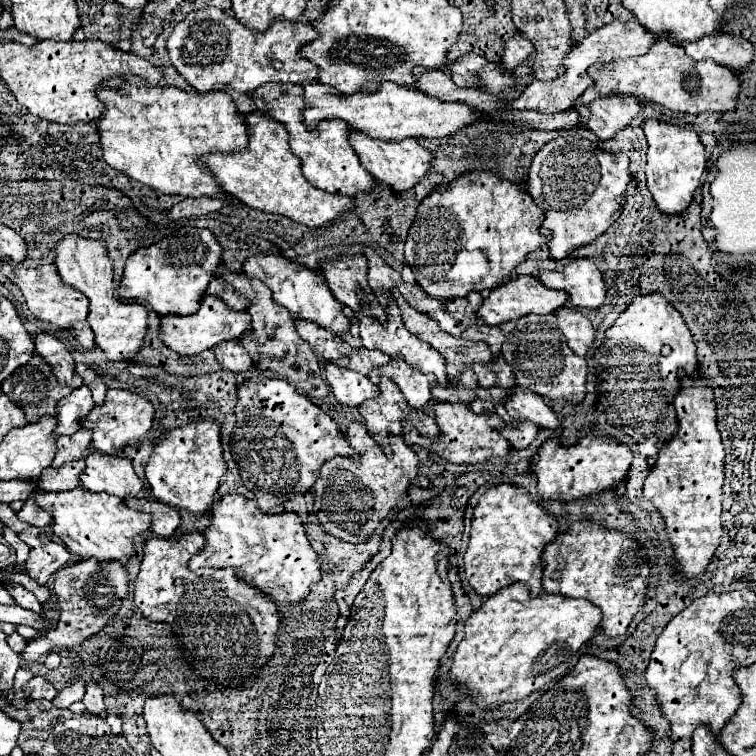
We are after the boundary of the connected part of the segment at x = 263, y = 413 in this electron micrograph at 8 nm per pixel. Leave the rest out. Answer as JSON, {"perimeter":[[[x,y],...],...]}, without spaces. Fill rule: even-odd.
{"perimeter":[[[251,378],[239,386],[237,398],[237,424],[231,432],[231,454],[239,466],[245,488],[265,512],[273,512],[275,506],[311,492],[319,468],[327,460],[353,454],[353,448],[339,432],[337,422],[285,380]]]}

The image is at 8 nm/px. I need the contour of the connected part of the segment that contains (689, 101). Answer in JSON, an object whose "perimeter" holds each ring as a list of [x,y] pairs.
{"perimeter":[[[659,38],[647,54],[639,58],[615,60],[609,64],[595,64],[589,70],[593,84],[583,92],[583,102],[591,104],[597,98],[621,94],[635,96],[649,102],[657,102],[673,112],[725,112],[733,110],[739,98],[739,80],[733,70],[715,64],[713,60],[691,60],[681,46],[671,44],[667,38]]]}

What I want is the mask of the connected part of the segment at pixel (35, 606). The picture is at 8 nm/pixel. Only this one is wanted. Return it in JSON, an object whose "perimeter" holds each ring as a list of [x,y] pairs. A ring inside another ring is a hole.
{"perimeter":[[[7,584],[7,590],[11,592],[11,596],[15,598],[15,602],[21,606],[21,608],[25,608],[25,610],[31,610],[31,612],[35,612],[35,614],[43,614],[43,606],[37,602],[37,598],[31,594],[31,592],[27,592],[23,586],[19,586],[19,584]]]}

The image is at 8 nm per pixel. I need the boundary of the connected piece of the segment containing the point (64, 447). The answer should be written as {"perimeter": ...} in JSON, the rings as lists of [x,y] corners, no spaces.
{"perimeter":[[[81,428],[75,436],[63,436],[56,441],[57,454],[53,460],[52,466],[57,468],[65,462],[73,462],[79,460],[85,452],[85,448],[89,448],[91,444],[91,432],[87,432],[85,428]]]}

